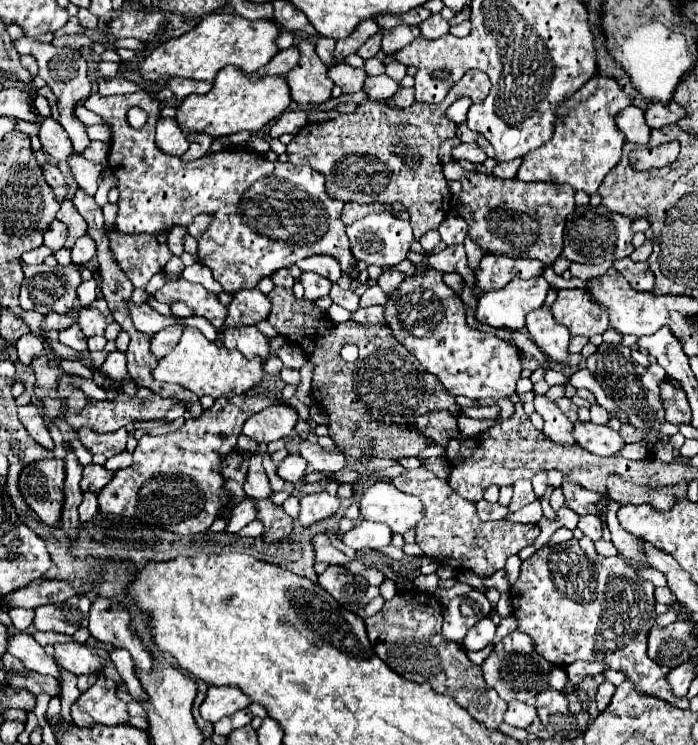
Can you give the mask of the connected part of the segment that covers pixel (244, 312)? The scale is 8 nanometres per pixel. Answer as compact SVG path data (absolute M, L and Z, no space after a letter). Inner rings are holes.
M258 288L254 290L240 290L232 296L232 302L228 306L228 316L224 326L238 326L238 324L258 324L260 320L266 320L270 314L270 300L266 294L262 294Z

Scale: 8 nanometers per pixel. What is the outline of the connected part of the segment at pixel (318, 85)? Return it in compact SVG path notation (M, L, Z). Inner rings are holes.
M296 36L294 46L300 48L300 62L286 76L292 100L304 106L330 100L334 82L326 74L328 66L318 58L314 46L302 36Z

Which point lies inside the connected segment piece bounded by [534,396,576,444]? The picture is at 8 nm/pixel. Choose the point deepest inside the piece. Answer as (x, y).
(557, 427)

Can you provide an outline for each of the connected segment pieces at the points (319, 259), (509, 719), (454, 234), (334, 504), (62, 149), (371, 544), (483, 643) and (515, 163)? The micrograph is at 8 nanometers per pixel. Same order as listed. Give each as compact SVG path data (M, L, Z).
M310 256L310 258L298 260L296 266L300 270L310 270L310 272L316 272L320 276L326 276L332 282L336 282L342 274L340 264L336 264L336 260L332 256Z
M512 700L504 714L504 722L516 728L528 728L534 718L536 718L536 706L518 700Z
M446 218L438 232L446 244L464 244L468 236L468 224L464 224L462 218Z
M318 492L318 494L308 494L300 498L300 524L310 526L318 520L324 520L332 516L340 506L340 498L330 496L328 492Z
M52 116L42 118L42 128L38 134L44 150L58 162L64 162L72 154L72 144L68 140L68 134L64 132L62 124L54 120Z
M362 520L358 526L354 526L350 532L344 534L342 542L354 550L360 548L382 548L392 542L392 530L386 524L376 524Z
M490 618L480 620L480 624L472 626L464 638L464 648L466 650L482 650L486 648L496 634L496 624Z
M516 158L512 162L498 162L498 166L494 168L494 176L496 178L516 178L520 164L522 164L522 158Z

